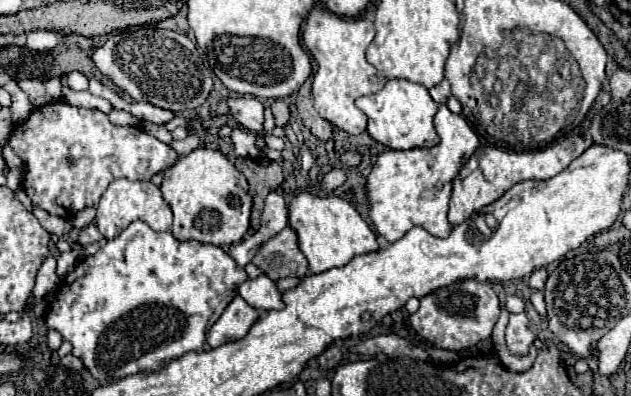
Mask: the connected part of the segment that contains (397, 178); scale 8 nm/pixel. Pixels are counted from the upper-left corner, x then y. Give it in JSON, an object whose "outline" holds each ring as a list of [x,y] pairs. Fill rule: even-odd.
{"outline":[[[440,86],[430,90],[430,96],[440,104],[434,118],[440,142],[436,148],[415,148],[412,150],[386,150],[378,156],[372,172],[368,176],[368,198],[370,198],[370,218],[378,234],[388,242],[400,240],[410,228],[422,226],[432,236],[446,238],[452,230],[448,222],[448,200],[452,194],[452,180],[460,172],[462,162],[478,148],[478,134],[462,118],[446,108],[446,96]]]}

